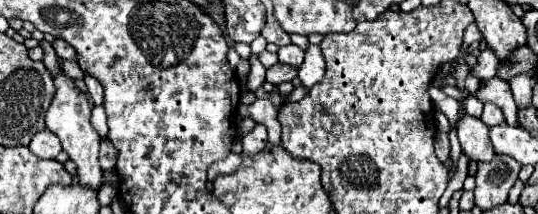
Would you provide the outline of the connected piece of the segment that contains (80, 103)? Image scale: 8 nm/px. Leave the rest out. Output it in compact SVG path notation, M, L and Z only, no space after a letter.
M63 69L53 79L55 79L55 97L53 97L53 101L49 105L49 111L45 115L45 125L51 133L55 133L61 139L61 145L67 151L69 159L75 161L77 181L81 185L91 187L91 189L99 189L101 187L101 167L99 167L97 155L99 155L101 137L95 133L95 129L89 123L89 117L91 117L89 97L75 87L75 79L69 77Z

